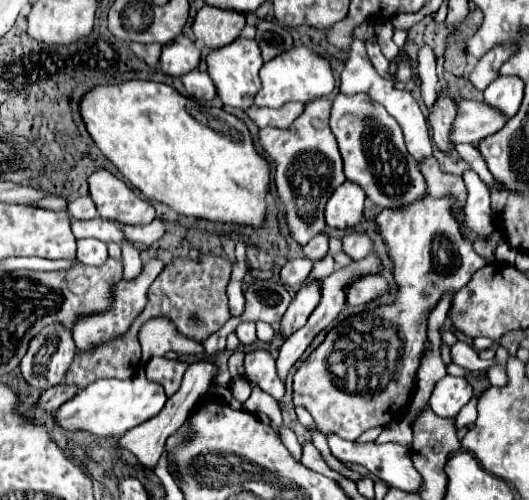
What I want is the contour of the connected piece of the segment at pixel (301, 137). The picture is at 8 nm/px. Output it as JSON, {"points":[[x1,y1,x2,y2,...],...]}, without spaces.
{"points":[[315,99,305,105,303,115,289,129,265,127,259,133,259,141,275,167,275,185,287,209,289,231,299,245,307,245,323,231,325,203,335,187,345,181,337,141,329,129,329,109,329,99]]}

